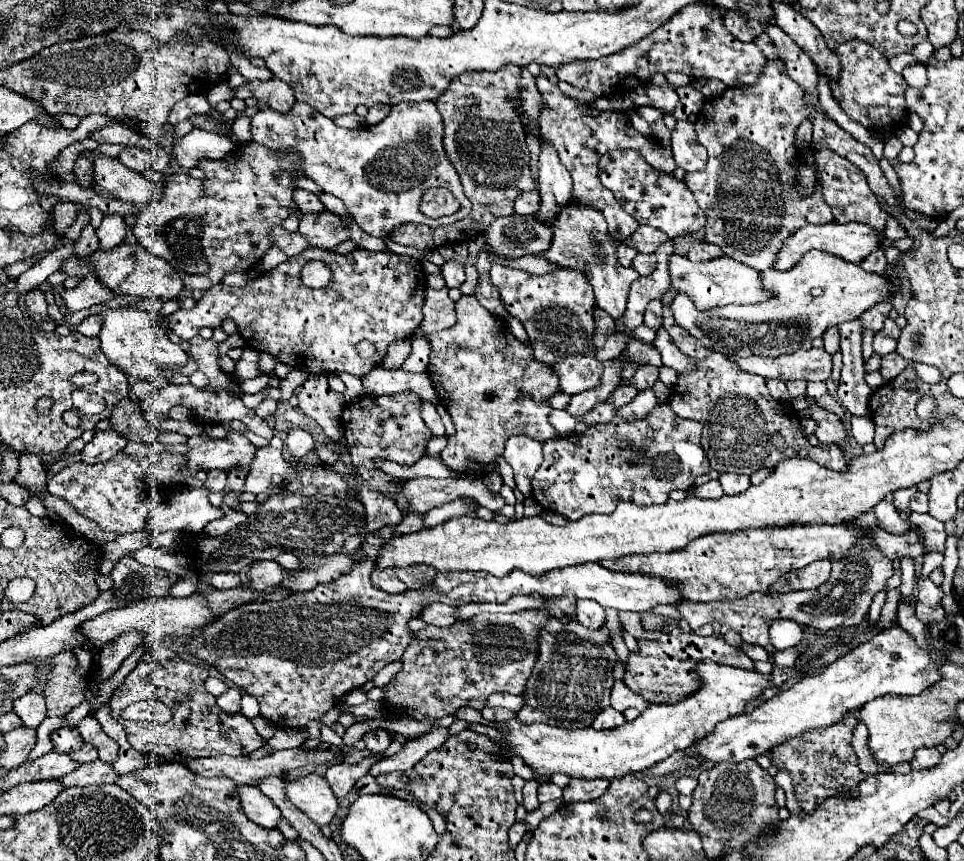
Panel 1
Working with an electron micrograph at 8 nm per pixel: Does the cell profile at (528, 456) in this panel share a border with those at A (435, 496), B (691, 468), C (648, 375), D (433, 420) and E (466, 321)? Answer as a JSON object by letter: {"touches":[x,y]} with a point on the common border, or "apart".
{"A":"apart","B":{"touches":[536,469]},"C":"apart","D":"apart","E":{"touches":[521,433]}}

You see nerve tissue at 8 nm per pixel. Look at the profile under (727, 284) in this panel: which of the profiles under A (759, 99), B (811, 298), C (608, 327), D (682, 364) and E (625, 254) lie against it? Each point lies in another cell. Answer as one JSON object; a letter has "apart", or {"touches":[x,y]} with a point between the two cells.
{"A":{"touches":[742,262]},"B":{"touches":[731,303]},"C":"apart","D":"apart","E":"apart"}

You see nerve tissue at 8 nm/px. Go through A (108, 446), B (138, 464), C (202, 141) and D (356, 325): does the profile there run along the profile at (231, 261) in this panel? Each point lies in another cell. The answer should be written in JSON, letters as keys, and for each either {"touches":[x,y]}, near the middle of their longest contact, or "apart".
{"A":"apart","B":"apart","C":{"touches":[216,159]},"D":{"touches":[213,286]}}

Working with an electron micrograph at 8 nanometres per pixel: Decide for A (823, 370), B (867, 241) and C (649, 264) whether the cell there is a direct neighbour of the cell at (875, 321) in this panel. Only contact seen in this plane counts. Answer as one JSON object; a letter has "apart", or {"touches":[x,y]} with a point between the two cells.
{"A":"apart","B":"apart","C":"apart"}

